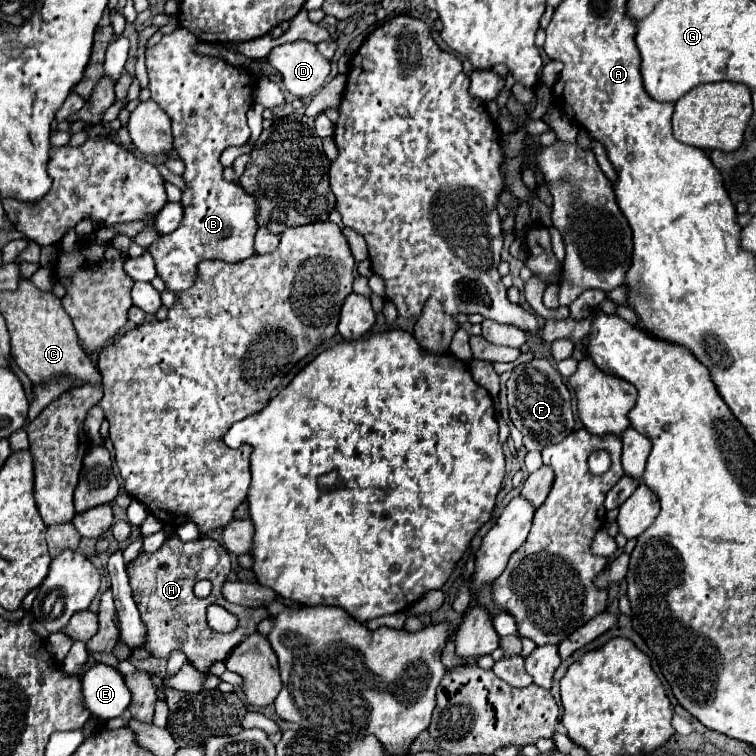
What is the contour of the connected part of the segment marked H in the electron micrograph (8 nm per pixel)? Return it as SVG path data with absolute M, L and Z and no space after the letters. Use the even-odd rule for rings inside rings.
M169 536L157 552L141 554L135 560L131 560L127 564L127 574L131 580L135 604L141 612L141 620L147 630L145 642L141 648L147 650L153 658L169 658L173 652L183 652L187 656L187 660L201 672L207 672L211 668L211 664L215 664L215 662L227 660L231 650L247 634L253 634L257 630L257 624L269 616L267 608L245 608L245 606L237 606L237 604L223 600L221 588L227 582L229 572L231 572L231 562L229 562L227 550L211 538L203 538L197 542L183 542L183 540L179 540L179 536ZM205 548L213 548L221 560L211 572L191 568L191 558L195 554L201 554ZM199 580L209 580L213 584L213 590L207 598L197 598L193 594L193 586ZM209 604L225 606L229 612L237 614L239 628L231 634L213 632L205 620L205 610Z

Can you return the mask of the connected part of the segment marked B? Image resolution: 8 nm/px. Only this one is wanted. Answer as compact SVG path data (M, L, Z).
M177 28L171 34L165 34L161 42L151 46L145 54L151 100L155 100L173 122L173 136L175 136L173 146L179 152L181 160L185 162L183 180L189 186L189 190L181 198L185 216L179 228L171 234L161 236L157 242L149 246L149 252L159 268L157 274L165 280L167 290L175 290L175 292L189 290L195 284L197 266L203 260L227 260L231 264L247 260L251 254L255 254L253 238L257 232L255 200L247 192L243 192L241 186L223 180L223 166L219 164L219 156L227 146L243 146L249 138L249 126L245 114L253 106L253 92L257 80L247 68L233 66L223 58L199 54L197 46L199 40L195 40L193 32L189 32L187 28Z

